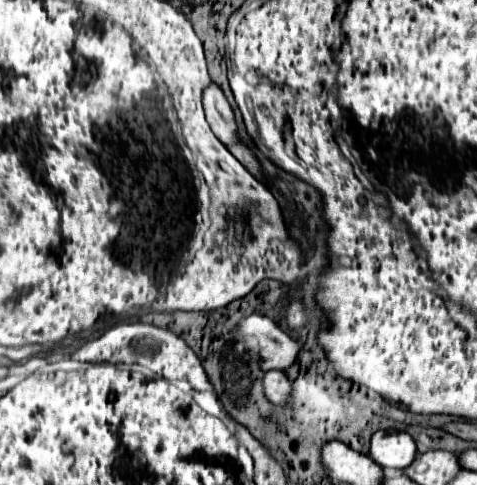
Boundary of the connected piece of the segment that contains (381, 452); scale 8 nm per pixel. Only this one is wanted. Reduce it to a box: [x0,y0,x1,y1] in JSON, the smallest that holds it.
[369,431,417,469]

